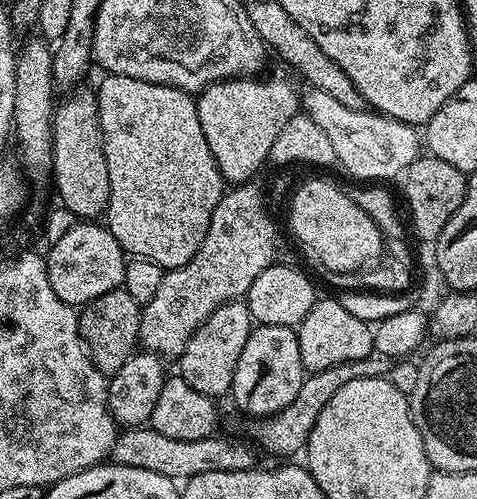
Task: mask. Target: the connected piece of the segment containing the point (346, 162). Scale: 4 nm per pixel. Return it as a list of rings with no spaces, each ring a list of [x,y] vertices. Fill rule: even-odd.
[[[308,87],[302,93],[302,109],[330,138],[334,146],[336,165],[349,173],[349,178],[360,183],[384,183],[387,177],[399,178],[410,163],[422,153],[422,137],[417,126],[395,121],[383,113],[367,108],[342,107],[338,99],[326,95],[326,91]]]

